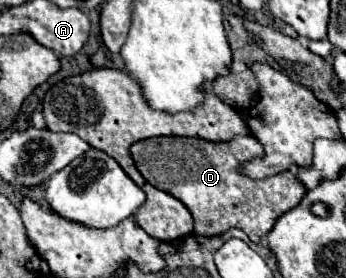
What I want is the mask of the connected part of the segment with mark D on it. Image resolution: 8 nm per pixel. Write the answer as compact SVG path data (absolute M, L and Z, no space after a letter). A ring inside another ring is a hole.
M159 136L135 142L131 146L131 156L149 184L169 192L189 208L197 236L219 236L229 228L241 228L253 242L259 242L275 226L277 218L295 208L307 192L291 172L281 172L263 180L243 176L237 170L241 162L251 156L263 156L263 148L259 148L251 136L233 136L225 142Z

